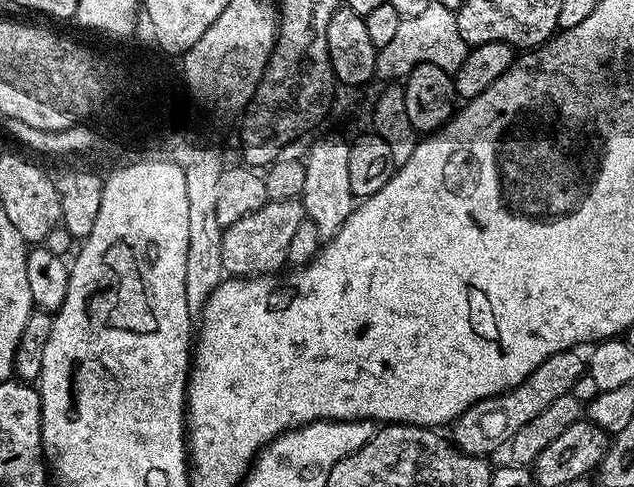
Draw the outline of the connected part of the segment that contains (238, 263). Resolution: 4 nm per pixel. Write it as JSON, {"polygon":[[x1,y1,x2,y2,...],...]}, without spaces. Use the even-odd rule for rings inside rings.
{"polygon":[[293,197,283,201,267,200,266,205,252,211,252,215,244,215,244,219,236,219,236,223,225,226,222,246,226,273,235,277,260,277,279,272,287,264,290,240,305,220,307,216,301,200]]}

